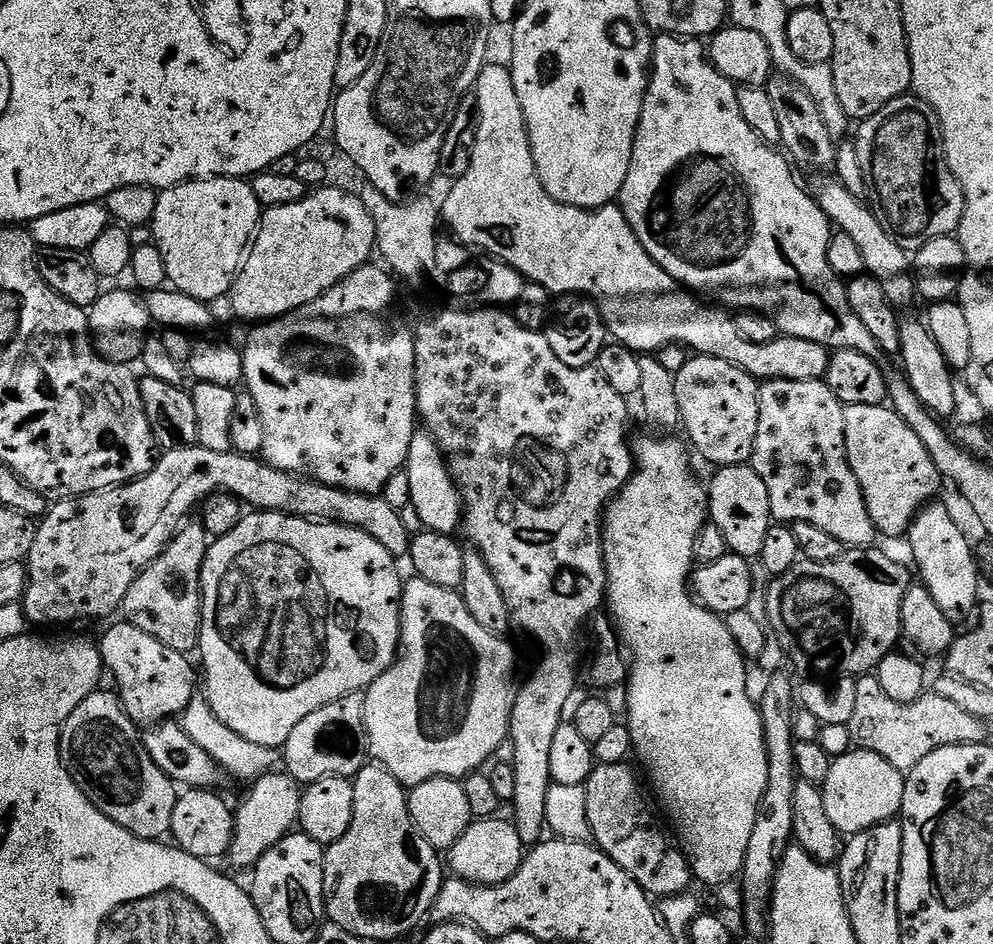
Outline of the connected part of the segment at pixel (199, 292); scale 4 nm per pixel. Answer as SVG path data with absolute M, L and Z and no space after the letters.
M210 176L163 189L158 195L158 206L154 210L150 233L152 232L151 239L162 254L162 262L166 262L168 284L175 291L190 294L190 298L198 298L205 302L229 295L236 277L240 275L261 215L258 198L254 198L251 183L244 178Z

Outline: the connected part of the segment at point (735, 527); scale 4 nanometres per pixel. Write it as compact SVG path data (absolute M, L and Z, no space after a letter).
M748 464L720 468L717 473L712 485L709 483L706 488L710 523L722 530L722 538L726 538L731 555L759 557L766 530L770 530L774 523L770 510L770 494L766 494L762 478L758 478L758 474Z

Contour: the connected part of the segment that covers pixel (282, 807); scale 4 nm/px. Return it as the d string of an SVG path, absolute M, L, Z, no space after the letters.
M269 774L260 777L251 785L244 796L240 809L235 809L236 825L232 835L230 861L236 868L251 869L268 850L283 836L289 835L297 827L300 819L301 789L297 781L287 774Z

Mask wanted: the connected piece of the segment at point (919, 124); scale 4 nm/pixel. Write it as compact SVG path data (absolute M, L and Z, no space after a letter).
M905 94L899 96L894 102L882 106L882 110L878 110L878 114L874 114L869 120L863 121L857 128L860 129L856 132L854 143L858 150L858 159L862 161L862 178L866 178L866 190L868 191L866 200L871 207L872 213L878 218L878 222L882 222L882 230L886 230L886 234L890 234L890 238L894 238L894 242L898 242L898 246L909 250L926 246L926 242L930 242L934 238L953 235L962 222L964 195L962 194L962 186L958 182L958 178L952 173L944 157L944 141L940 135L940 119L933 108L925 100L920 99L919 96Z

